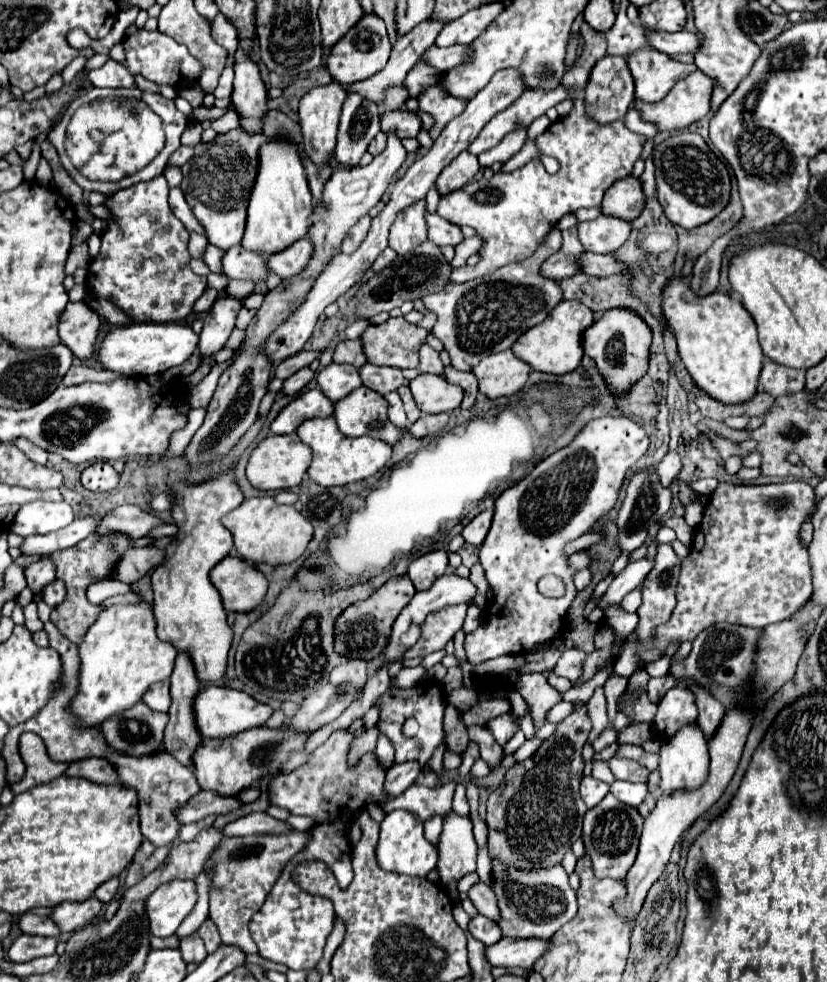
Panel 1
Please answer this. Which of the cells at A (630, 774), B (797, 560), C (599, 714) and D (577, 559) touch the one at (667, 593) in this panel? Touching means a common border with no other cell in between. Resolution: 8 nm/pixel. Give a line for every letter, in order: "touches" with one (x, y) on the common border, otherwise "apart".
A: apart
B: touches (671, 613)
C: apart
D: apart

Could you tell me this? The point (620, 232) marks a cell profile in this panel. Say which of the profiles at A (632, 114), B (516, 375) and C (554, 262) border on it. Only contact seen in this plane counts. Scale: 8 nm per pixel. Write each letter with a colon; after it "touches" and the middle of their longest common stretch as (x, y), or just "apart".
A: apart
B: apart
C: touches (579, 239)

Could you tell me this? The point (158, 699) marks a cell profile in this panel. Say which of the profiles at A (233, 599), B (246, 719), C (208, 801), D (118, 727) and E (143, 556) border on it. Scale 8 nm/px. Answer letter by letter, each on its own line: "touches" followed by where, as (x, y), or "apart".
A: apart
B: apart
C: apart
D: touches (153, 709)
E: apart

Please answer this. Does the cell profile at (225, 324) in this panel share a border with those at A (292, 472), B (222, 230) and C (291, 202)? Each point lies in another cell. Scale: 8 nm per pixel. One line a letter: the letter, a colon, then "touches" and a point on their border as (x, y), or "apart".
A: apart
B: apart
C: apart

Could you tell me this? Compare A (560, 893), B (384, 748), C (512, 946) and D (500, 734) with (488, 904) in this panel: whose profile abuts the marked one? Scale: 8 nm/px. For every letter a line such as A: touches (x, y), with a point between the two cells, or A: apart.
A: touches (497, 903)
B: apart
C: apart
D: apart

